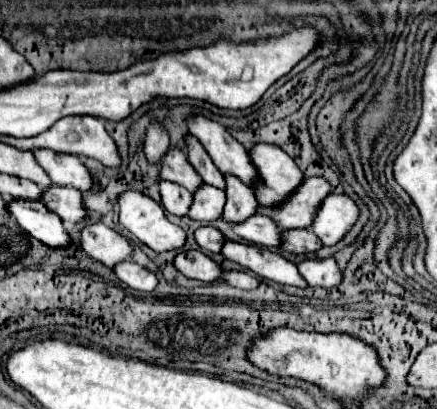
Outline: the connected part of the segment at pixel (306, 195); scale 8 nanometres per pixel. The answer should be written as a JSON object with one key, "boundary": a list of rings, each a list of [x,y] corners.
{"boundary":[[[305,177],[305,183],[285,199],[285,203],[277,203],[277,207],[257,205],[257,215],[269,215],[269,219],[277,219],[281,229],[295,229],[295,227],[309,227],[319,207],[321,199],[331,191],[329,183],[321,177]]]}

